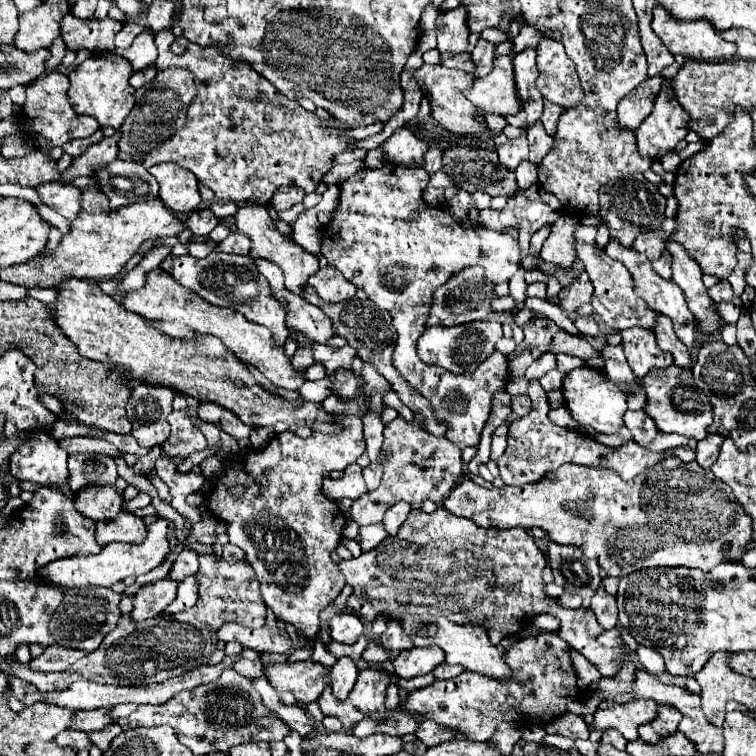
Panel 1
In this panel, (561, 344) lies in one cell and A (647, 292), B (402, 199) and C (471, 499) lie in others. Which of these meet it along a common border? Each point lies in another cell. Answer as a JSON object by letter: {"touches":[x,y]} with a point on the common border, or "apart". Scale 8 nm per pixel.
{"A":"apart","B":{"touches":[507,367]},"C":"apart"}

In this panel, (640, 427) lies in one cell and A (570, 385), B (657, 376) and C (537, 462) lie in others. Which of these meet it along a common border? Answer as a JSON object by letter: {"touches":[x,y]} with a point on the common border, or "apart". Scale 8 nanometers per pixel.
{"A":{"touches":[623,417]},"B":{"touches":[652,418]},"C":{"touches":[638,443]}}

